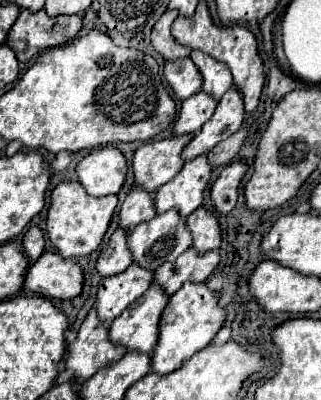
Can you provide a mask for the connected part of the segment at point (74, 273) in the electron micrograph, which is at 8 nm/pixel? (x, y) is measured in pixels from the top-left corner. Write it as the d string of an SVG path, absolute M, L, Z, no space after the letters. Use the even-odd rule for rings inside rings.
M46 251L26 273L24 285L42 297L52 299L72 299L82 293L84 275L82 269L70 261L60 257L58 253Z

